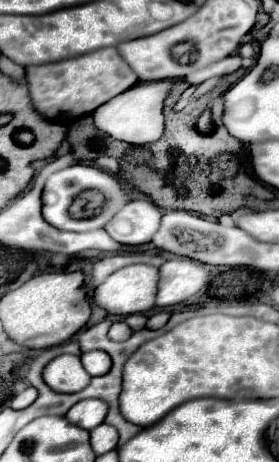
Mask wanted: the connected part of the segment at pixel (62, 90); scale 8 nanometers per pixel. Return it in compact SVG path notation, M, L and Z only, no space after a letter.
M105 47L81 57L73 57L49 65L27 67L25 71L27 71L29 93L35 109L43 117L57 123L71 123L73 119L89 115L99 105L103 105L111 97L127 91L137 83L137 75L129 69L125 59L121 59L115 47Z

